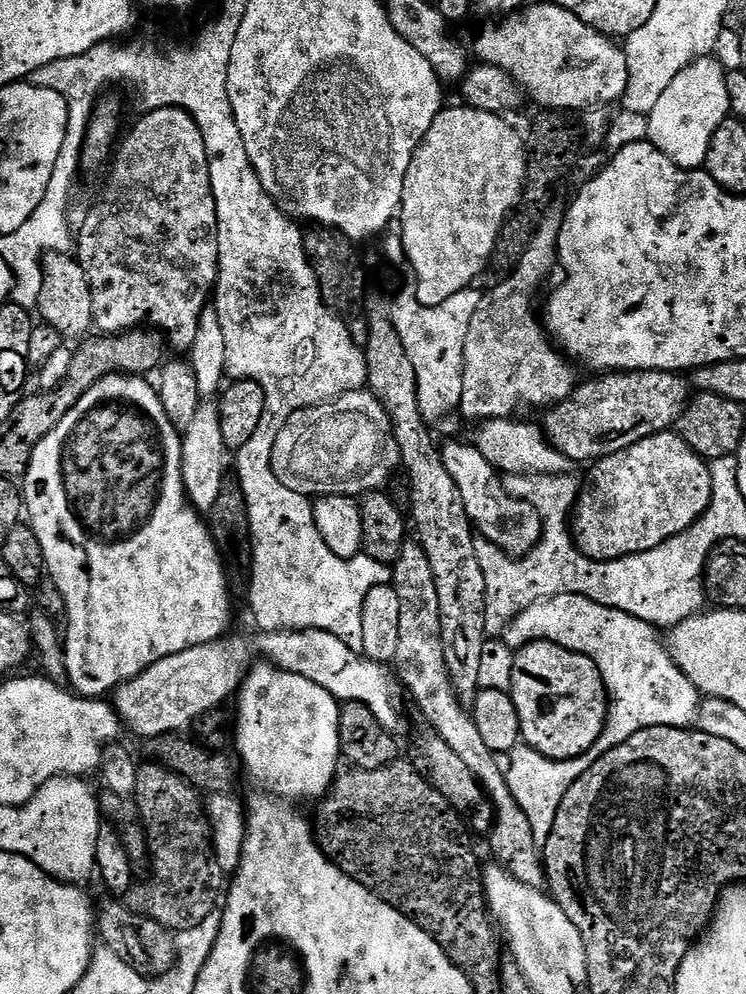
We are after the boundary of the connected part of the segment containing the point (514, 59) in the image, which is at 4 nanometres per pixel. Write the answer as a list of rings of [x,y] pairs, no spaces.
[[[525,7],[523,10],[517,11],[515,14],[508,14],[503,17],[504,20],[501,24],[492,24],[489,28],[484,28],[480,32],[480,37],[476,40],[476,52],[474,48],[474,56],[477,61],[493,64],[506,70],[511,74],[514,79],[520,83],[521,88],[524,89],[525,93],[529,97],[532,96],[537,100],[541,105],[539,106],[544,110],[576,110],[572,108],[584,108],[583,110],[592,110],[597,106],[604,106],[600,104],[612,104],[623,97],[624,91],[628,88],[628,71],[626,70],[626,58],[624,57],[624,49],[619,43],[613,42],[609,37],[602,35],[598,30],[594,30],[586,22],[579,20],[573,12],[567,12],[565,8],[557,9],[556,14],[560,18],[556,18],[549,22],[549,24],[544,24],[540,28],[540,32],[536,29],[536,12],[532,8]]]

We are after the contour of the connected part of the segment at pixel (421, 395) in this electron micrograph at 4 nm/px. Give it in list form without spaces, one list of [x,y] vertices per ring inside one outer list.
[[[476,286],[463,288],[458,294],[446,298],[446,302],[429,307],[426,320],[430,326],[425,326],[421,332],[398,332],[402,346],[406,346],[406,358],[410,358],[418,378],[418,406],[429,422],[444,420],[459,409],[466,334],[470,330],[470,318],[474,318],[482,299],[482,292],[478,289]]]

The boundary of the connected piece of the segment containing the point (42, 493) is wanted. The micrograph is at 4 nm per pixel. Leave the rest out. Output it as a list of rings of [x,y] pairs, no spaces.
[[[113,374],[102,378],[94,386],[90,386],[90,390],[86,390],[82,398],[78,398],[78,402],[62,418],[62,422],[58,422],[58,426],[54,426],[54,430],[50,430],[50,434],[46,434],[42,442],[38,442],[38,446],[32,451],[28,470],[22,477],[26,516],[42,546],[44,567],[47,575],[57,584],[58,590],[65,598],[68,625],[63,629],[62,636],[84,636],[82,670],[74,670],[81,682],[79,691],[84,694],[115,693],[122,678],[142,674],[144,669],[150,667],[154,661],[166,658],[170,654],[178,654],[187,648],[202,646],[221,639],[231,629],[228,627],[232,624],[232,598],[234,599],[234,596],[230,591],[229,577],[226,575],[225,558],[216,547],[215,538],[212,536],[205,517],[192,507],[184,491],[184,475],[182,474],[184,441],[181,429],[176,427],[168,409],[164,407],[159,391],[153,385],[151,388],[148,382],[142,376]]]

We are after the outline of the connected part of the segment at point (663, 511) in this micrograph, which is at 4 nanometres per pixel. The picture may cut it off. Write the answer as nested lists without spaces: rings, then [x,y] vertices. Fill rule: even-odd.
[[[675,431],[642,438],[634,446],[595,461],[583,481],[570,527],[576,547],[591,560],[633,556],[682,534],[712,504],[709,461]]]

